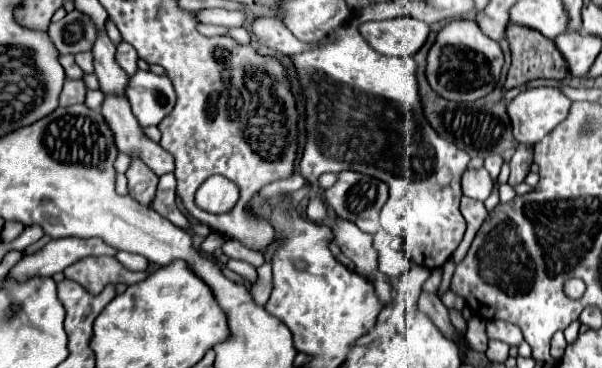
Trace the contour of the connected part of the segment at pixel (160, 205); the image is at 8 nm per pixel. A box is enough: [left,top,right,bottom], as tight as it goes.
[153,173,199,229]

